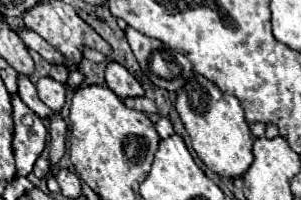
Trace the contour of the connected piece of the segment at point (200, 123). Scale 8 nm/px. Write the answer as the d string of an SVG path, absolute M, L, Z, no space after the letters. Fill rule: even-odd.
M193 73L177 95L175 109L191 137L191 145L199 159L221 177L241 177L253 163L253 135L245 119L241 101L221 91L213 81Z

